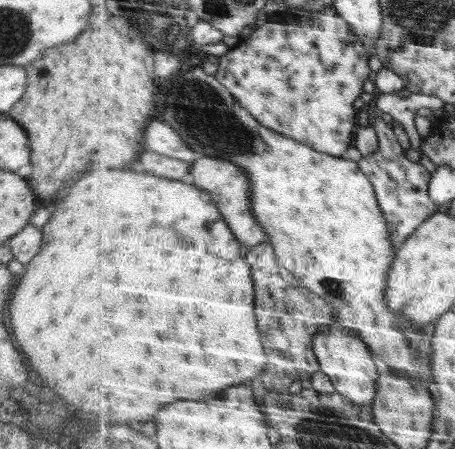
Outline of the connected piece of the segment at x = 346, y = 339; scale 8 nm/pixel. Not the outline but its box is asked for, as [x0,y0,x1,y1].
[314,325,382,406]

